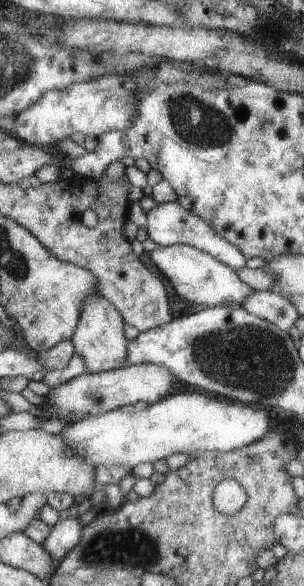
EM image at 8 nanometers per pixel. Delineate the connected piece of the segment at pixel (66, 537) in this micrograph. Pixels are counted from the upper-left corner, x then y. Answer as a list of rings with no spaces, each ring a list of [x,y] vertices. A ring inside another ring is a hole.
[[[77,516],[59,518],[52,526],[51,532],[41,544],[41,548],[44,548],[45,552],[53,558],[55,566],[59,564],[59,560],[67,554],[67,551],[79,542],[82,528]]]

